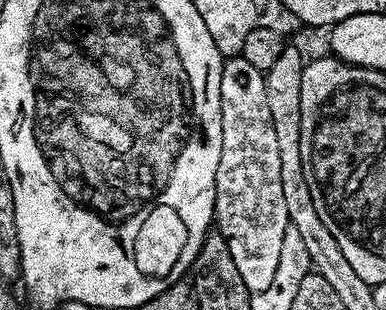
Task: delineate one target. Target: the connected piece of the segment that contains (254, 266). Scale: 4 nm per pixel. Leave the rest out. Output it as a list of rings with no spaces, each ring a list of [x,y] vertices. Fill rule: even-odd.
[[[242,56],[227,59],[222,68],[222,156],[218,160],[216,173],[216,212],[214,215],[215,229],[224,237],[226,244],[230,244],[230,256],[234,256],[234,268],[242,276],[242,284],[252,294],[262,292],[274,280],[274,271],[278,269],[278,255],[282,249],[282,236],[286,236],[286,228],[290,224],[286,212],[286,196],[282,196],[282,164],[278,160],[278,139],[274,137],[274,116],[270,116],[270,104],[266,100],[265,71],[254,68],[250,60]]]

